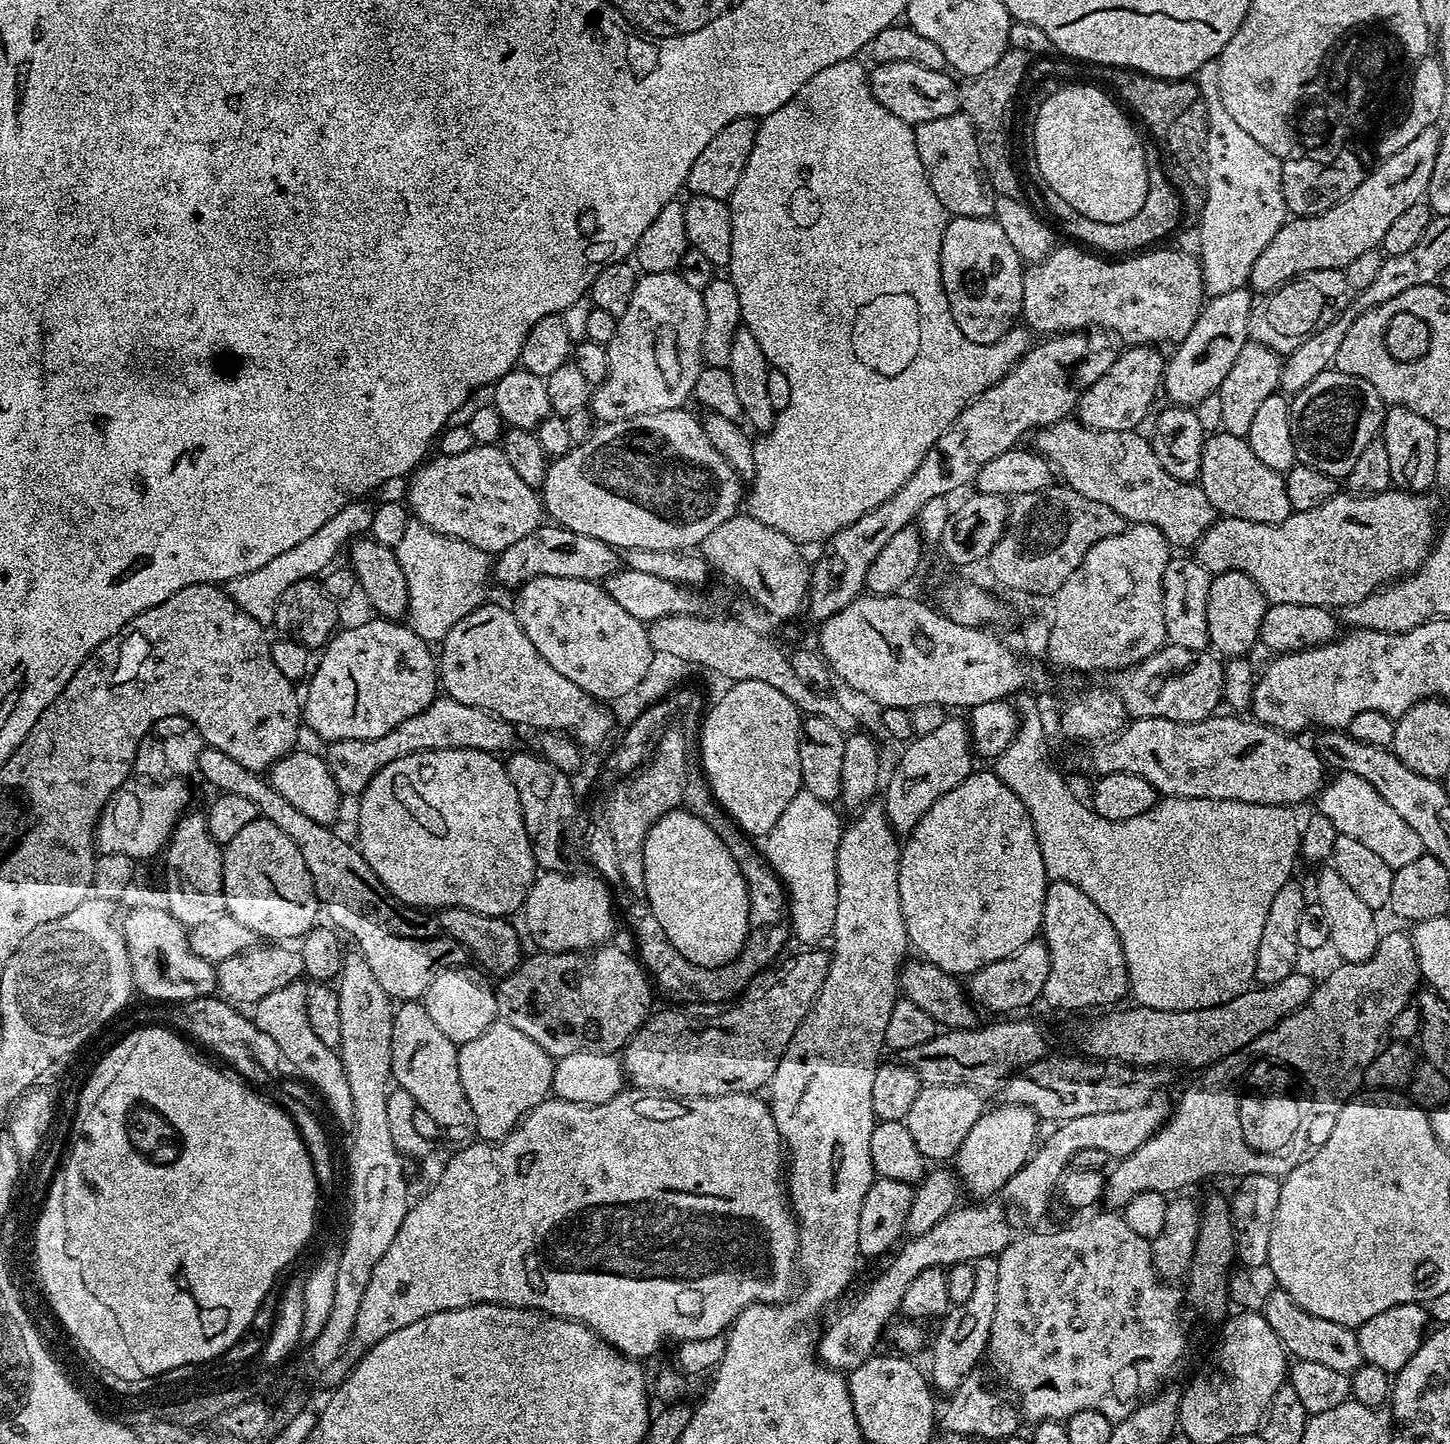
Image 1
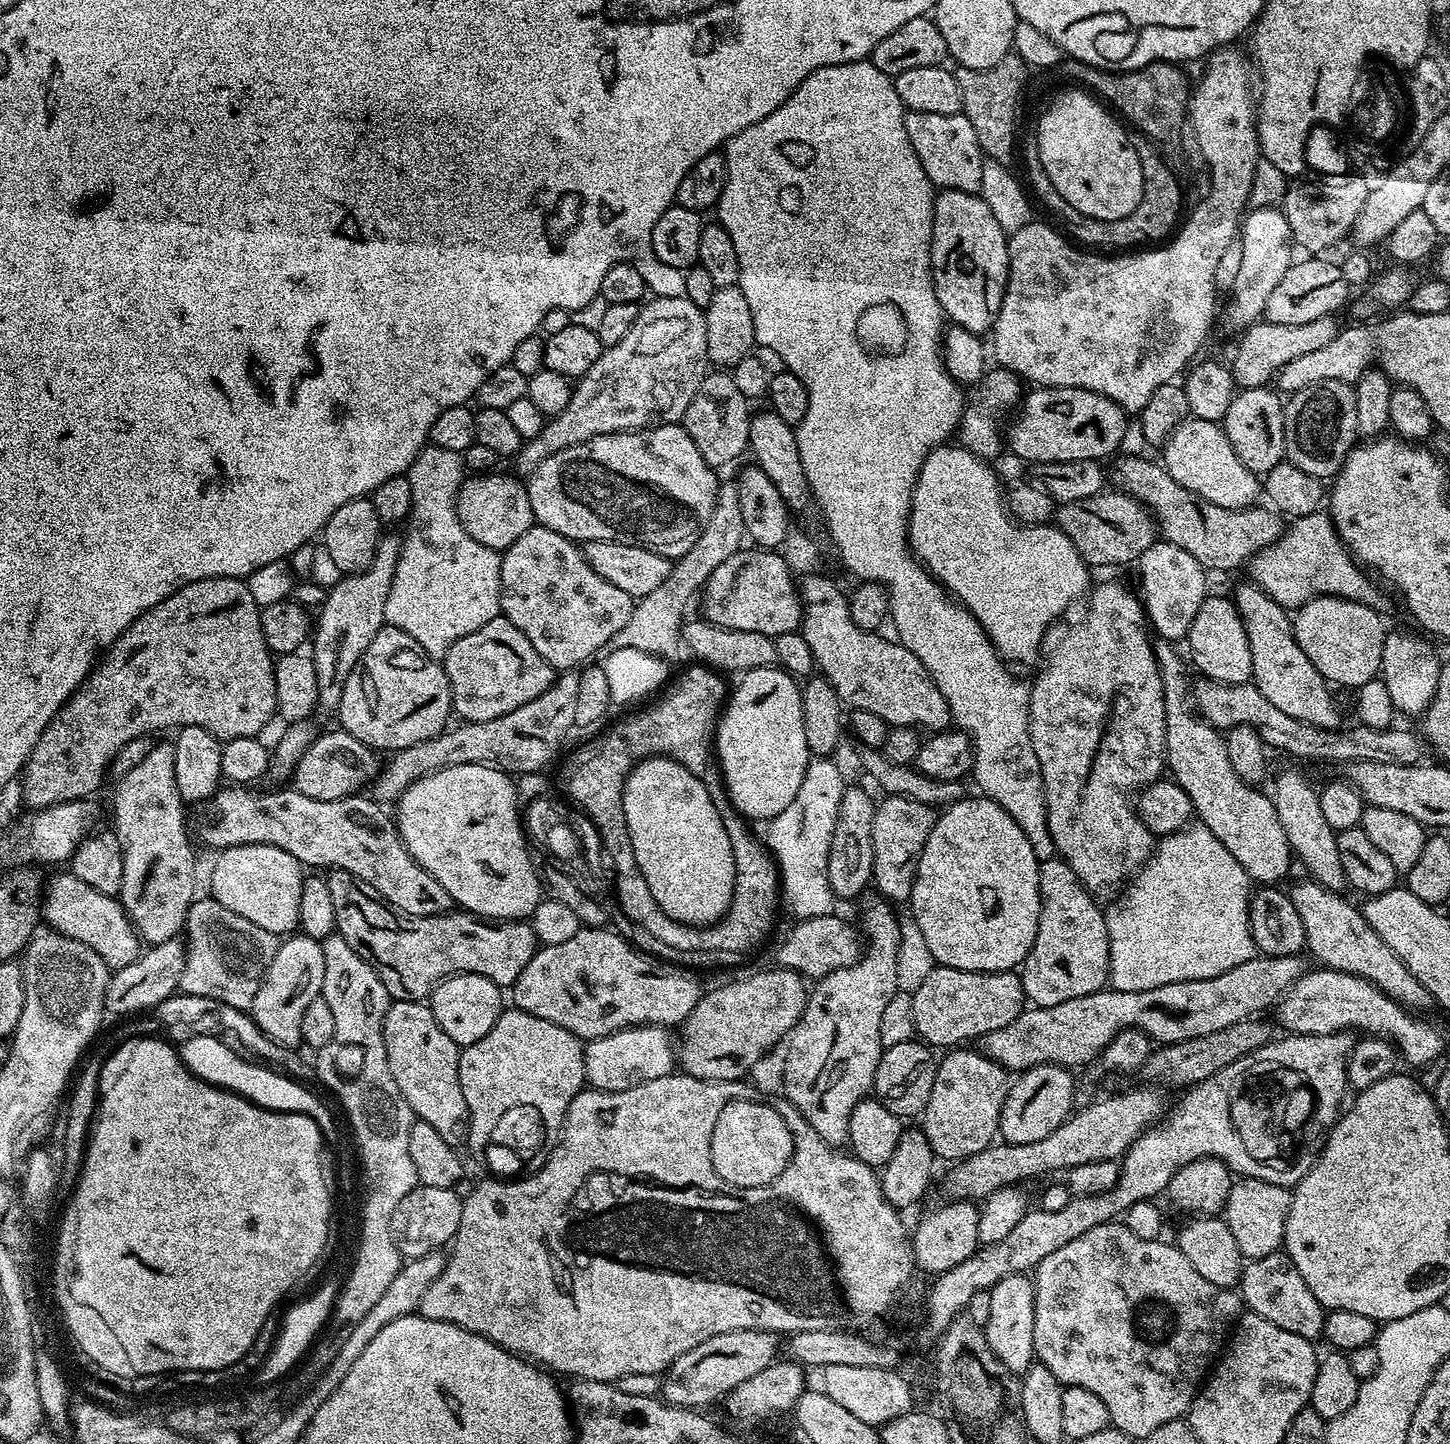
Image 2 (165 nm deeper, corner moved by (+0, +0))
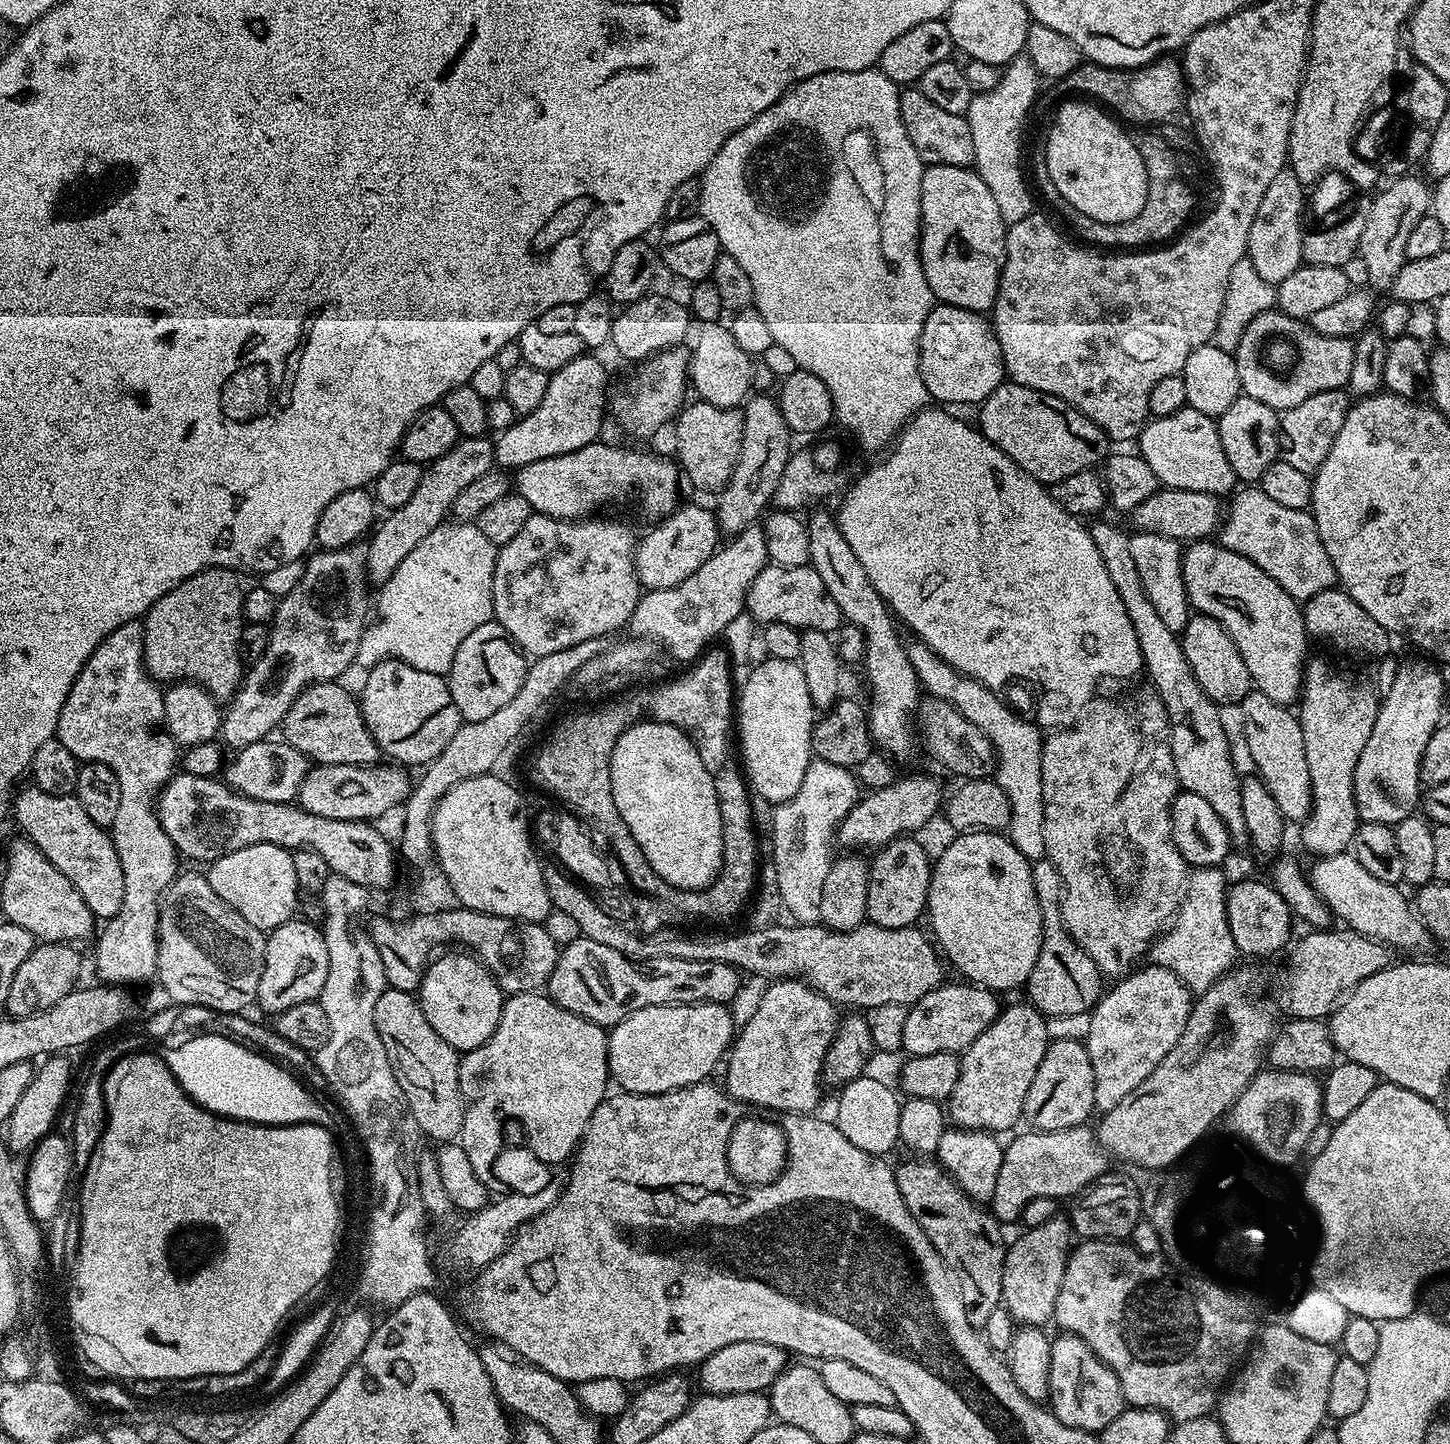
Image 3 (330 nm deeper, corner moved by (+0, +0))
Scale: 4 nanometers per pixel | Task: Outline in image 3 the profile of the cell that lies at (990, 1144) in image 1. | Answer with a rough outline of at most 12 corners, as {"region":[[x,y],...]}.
{"region":[[1053,1039],[1030,1082],[1025,1121],[1065,1132],[1093,1115],[1094,1070],[1076,1040]]}

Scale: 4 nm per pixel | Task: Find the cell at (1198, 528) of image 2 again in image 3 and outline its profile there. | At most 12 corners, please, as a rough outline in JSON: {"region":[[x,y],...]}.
{"region":[[1241,487],[1218,529],[1297,602],[1337,587],[1311,511]]}

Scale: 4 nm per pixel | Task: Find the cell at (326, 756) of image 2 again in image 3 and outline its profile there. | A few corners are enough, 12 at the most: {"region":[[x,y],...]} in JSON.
{"region":[[280,738],[239,749],[222,769],[232,791],[293,803],[308,757]]}

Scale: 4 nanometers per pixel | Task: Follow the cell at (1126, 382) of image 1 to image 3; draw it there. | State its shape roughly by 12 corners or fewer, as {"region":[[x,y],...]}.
{"region":[[1003,382],[980,433],[1038,483],[1095,469],[1106,433],[1054,394]]}

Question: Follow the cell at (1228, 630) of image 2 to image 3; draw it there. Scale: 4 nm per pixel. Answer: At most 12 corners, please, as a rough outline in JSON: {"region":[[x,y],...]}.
{"region":[[1189,615],[1186,662],[1217,706],[1239,705],[1254,685],[1230,634]]}

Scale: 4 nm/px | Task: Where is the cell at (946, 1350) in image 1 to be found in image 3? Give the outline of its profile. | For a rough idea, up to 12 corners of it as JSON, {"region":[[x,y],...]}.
{"region":[[1091,1127],[1007,1141],[990,1211],[1071,1198],[1110,1168]]}

